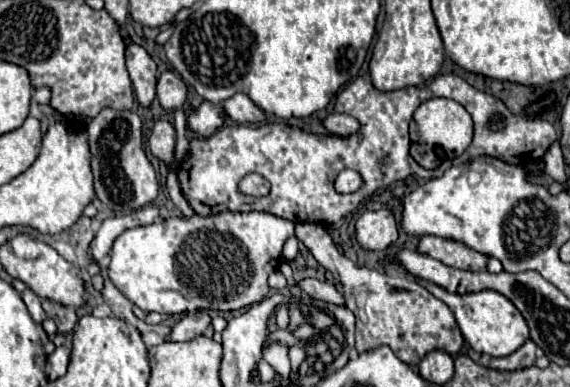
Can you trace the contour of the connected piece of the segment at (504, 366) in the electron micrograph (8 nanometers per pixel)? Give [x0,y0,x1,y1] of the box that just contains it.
[490,339,536,371]

